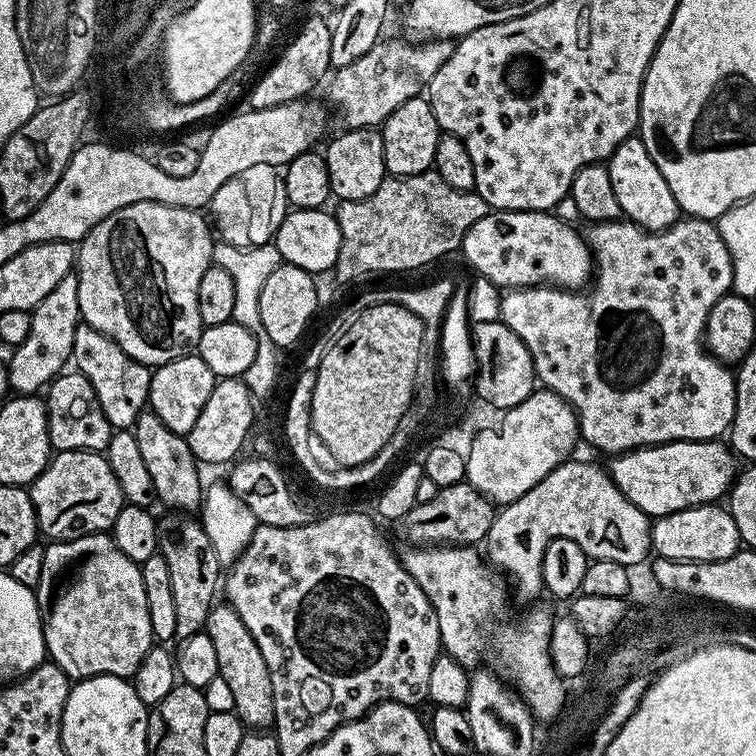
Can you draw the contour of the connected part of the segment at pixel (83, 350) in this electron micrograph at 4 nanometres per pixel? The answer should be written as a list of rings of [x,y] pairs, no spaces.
[[[83,322],[78,330],[74,330],[72,360],[75,371],[83,374],[90,386],[94,386],[94,394],[98,394],[98,406],[102,406],[102,414],[106,414],[106,422],[110,422],[113,430],[135,429],[136,419],[148,408],[153,369],[130,358],[130,354],[126,354],[118,342],[106,338],[106,334]]]

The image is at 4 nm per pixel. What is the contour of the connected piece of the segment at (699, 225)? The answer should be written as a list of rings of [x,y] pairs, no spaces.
[[[627,218],[605,220],[591,225],[586,232],[588,247],[594,257],[594,283],[587,290],[569,290],[555,286],[514,288],[505,291],[500,298],[500,319],[522,342],[534,358],[536,378],[544,386],[562,387],[562,395],[573,408],[580,422],[580,434],[600,452],[623,454],[636,448],[651,448],[654,444],[668,444],[672,440],[720,440],[731,429],[736,409],[736,377],[733,369],[722,360],[717,360],[706,350],[704,328],[708,315],[723,296],[729,295],[732,286],[732,259],[726,248],[719,227],[713,221],[699,218],[681,218],[671,228],[661,232],[645,232]]]

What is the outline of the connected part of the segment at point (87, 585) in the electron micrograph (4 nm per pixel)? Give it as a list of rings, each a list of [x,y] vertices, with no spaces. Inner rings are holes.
[[[108,532],[86,534],[73,540],[49,543],[42,558],[42,578],[34,589],[44,625],[44,646],[51,663],[57,664],[73,681],[90,676],[136,675],[142,658],[154,647],[150,610],[146,606],[146,586],[142,586],[140,564],[131,560]]]

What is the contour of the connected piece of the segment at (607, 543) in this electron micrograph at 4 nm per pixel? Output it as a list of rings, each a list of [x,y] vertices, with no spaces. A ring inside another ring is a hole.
[[[576,459],[565,460],[553,472],[546,474],[546,478],[542,478],[542,482],[538,482],[538,486],[526,490],[526,494],[522,494],[522,498],[503,505],[497,511],[494,522],[488,531],[487,559],[501,573],[507,574],[510,580],[510,575],[512,575],[511,583],[514,588],[514,583],[516,583],[517,590],[528,598],[541,595],[544,587],[542,558],[546,546],[551,540],[570,538],[574,542],[578,542],[578,546],[582,546],[582,550],[592,560],[609,560],[635,566],[635,564],[642,563],[644,559],[646,559],[645,561],[649,559],[652,547],[650,517],[642,510],[638,510],[638,506],[634,506],[634,502],[630,502],[630,498],[626,498],[626,494],[622,494],[622,490],[618,488],[605,469],[603,472],[596,464],[587,464],[584,460]]]

